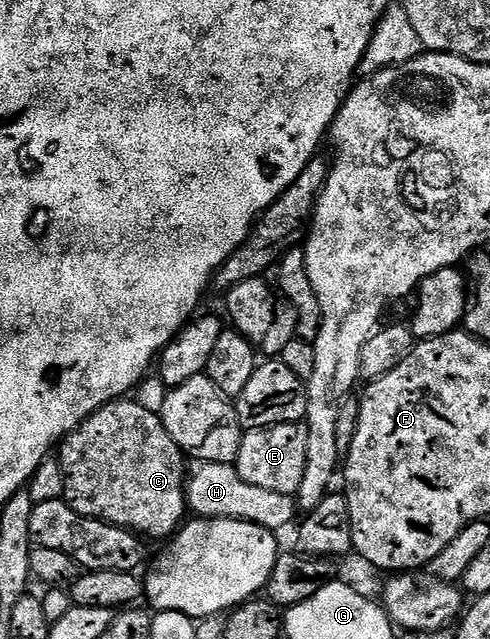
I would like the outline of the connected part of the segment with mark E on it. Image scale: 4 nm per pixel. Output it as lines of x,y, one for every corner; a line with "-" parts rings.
271,425
265,429
249,429
241,436
240,450
235,459
238,475
254,487
266,487
266,491
292,497
300,489
302,475
306,473
306,435
308,426

